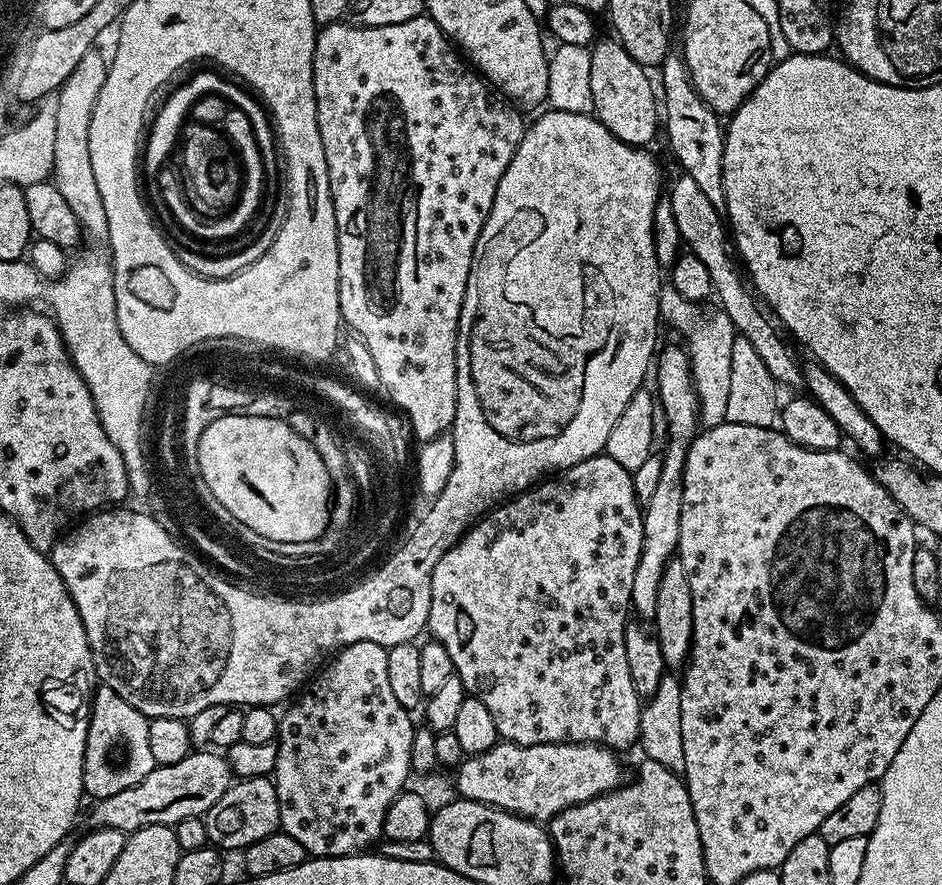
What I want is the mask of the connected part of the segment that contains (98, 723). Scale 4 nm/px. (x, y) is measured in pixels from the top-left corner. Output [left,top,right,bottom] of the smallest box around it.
[84,686,157,800]

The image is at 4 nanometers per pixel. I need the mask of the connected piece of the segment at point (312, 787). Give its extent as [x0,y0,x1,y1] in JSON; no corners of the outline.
[274,640,416,857]

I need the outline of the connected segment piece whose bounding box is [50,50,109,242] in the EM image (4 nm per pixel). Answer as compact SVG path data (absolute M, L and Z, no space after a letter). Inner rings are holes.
M96 50L88 51L74 66L72 76L57 91L58 114L54 135L54 158L51 179L70 202L70 210L78 218L83 235L92 240L107 241L108 215L102 206L102 194L98 194L98 182L94 182L94 169L90 167L90 118L94 102L102 90L102 82L108 77L109 61L99 56Z

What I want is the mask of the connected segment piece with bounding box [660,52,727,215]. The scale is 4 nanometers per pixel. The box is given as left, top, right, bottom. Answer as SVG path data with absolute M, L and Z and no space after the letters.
M670 52L668 56L665 58L663 63L660 67L660 74L662 74L662 90L660 86L660 92L662 95L662 114L664 117L664 128L666 124L666 136L668 138L668 144L670 146L671 152L674 154L675 158L678 160L679 164L682 166L681 171L686 173L693 178L697 185L699 185L700 189L702 189L703 193L705 193L707 199L712 203L714 208L720 213L721 215L725 215L727 213L726 208L726 200L725 200L725 188L724 183L722 182L722 154L724 153L724 130L722 124L719 124L718 120L720 120L719 115L713 111L711 107L701 98L700 95L697 94L697 90L693 87L691 80L688 78L688 70L684 64L683 57L676 52Z

